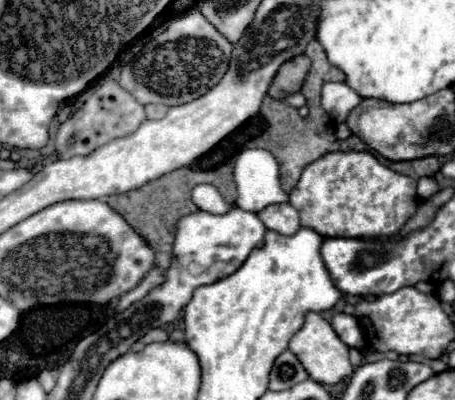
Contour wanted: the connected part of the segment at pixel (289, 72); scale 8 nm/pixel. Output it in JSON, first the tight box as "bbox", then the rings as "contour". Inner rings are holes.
{"bbox":[271,54,311,100],"contour":[[[299,54],[291,60],[287,60],[279,72],[275,74],[273,82],[271,82],[271,96],[277,100],[283,100],[285,94],[293,94],[301,88],[307,72],[311,68],[311,60],[307,60],[305,54]]]}

